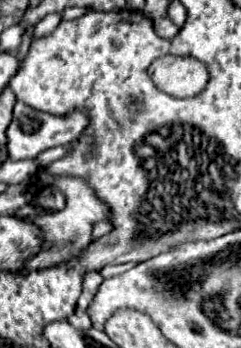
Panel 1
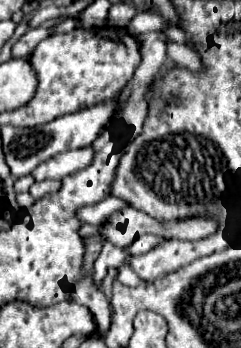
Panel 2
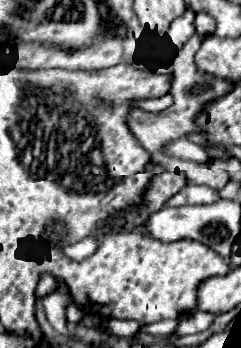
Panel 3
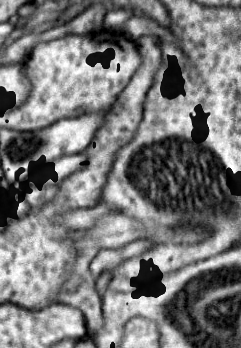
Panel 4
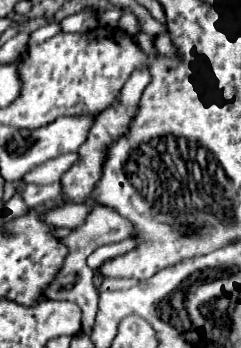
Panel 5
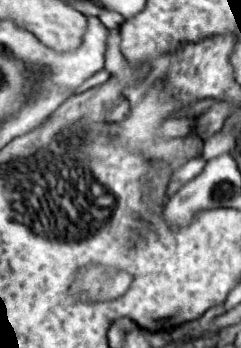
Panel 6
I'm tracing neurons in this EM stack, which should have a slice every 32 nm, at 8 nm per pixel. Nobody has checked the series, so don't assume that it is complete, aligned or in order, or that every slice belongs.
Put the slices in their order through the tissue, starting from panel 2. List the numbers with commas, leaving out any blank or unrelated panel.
2, 4, 5, 3, 6, 1

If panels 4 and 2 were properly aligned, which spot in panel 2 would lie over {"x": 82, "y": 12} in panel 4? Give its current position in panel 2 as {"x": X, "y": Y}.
{"x": 85, "y": 8}

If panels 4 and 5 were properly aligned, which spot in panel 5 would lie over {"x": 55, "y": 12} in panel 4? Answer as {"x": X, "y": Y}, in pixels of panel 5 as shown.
{"x": 52, "y": 9}

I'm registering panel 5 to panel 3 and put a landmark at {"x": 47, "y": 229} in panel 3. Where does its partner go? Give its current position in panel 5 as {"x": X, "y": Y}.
{"x": 177, "y": 92}

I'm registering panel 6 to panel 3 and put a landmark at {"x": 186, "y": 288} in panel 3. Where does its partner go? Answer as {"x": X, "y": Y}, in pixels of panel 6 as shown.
{"x": 231, "y": 255}

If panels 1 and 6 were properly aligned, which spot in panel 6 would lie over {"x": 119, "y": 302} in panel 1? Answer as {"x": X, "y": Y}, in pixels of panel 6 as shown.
{"x": 82, "y": 49}

